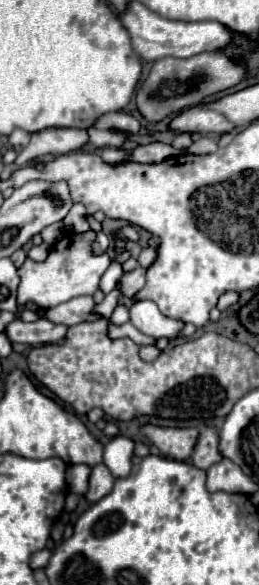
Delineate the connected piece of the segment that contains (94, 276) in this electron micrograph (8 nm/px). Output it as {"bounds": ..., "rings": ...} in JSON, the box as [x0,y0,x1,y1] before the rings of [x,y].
{"bounds":[18,231,110,309],"rings":[[[94,231],[88,233],[76,233],[66,235],[60,241],[54,243],[50,249],[50,255],[44,263],[36,263],[28,259],[20,269],[20,287],[18,287],[18,303],[26,305],[28,301],[36,303],[42,309],[56,307],[68,299],[80,297],[80,295],[92,295],[98,289],[98,281],[104,275],[104,271],[110,265],[108,255],[92,255],[90,243],[94,241]]]}

